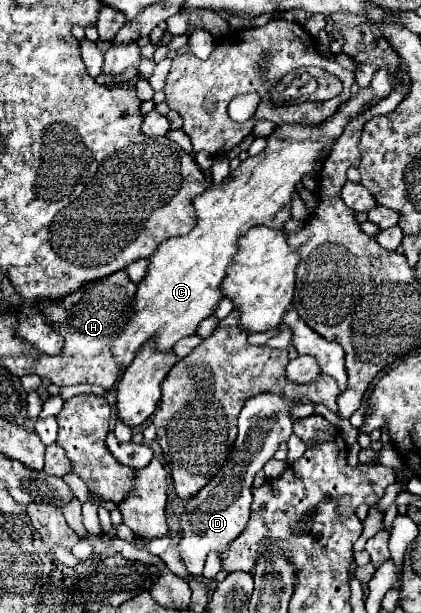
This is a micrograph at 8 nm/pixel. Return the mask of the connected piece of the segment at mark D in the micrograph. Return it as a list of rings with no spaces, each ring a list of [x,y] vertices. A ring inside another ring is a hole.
[[[256,395],[248,399],[240,417],[238,417],[238,439],[224,467],[194,495],[184,503],[184,511],[180,515],[180,561],[186,569],[200,577],[206,557],[210,551],[220,551],[224,545],[234,541],[240,531],[244,531],[250,519],[250,503],[252,503],[252,481],[254,475],[274,457],[280,443],[288,441],[292,435],[292,419],[288,419],[290,407],[296,403],[288,403],[288,399],[280,399],[278,395]]]

